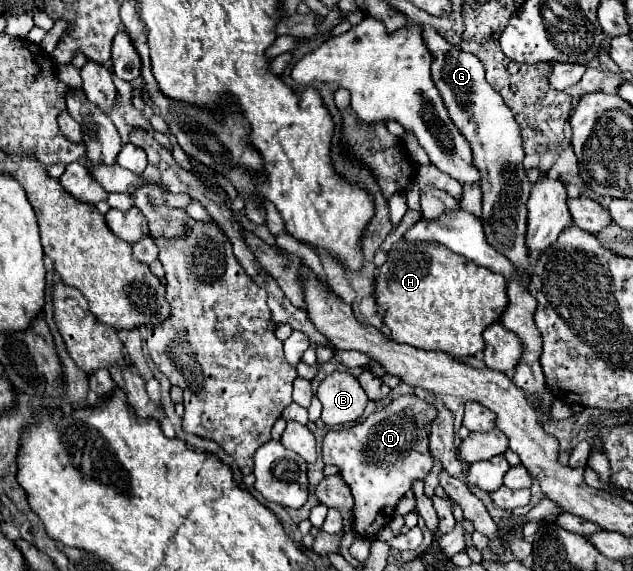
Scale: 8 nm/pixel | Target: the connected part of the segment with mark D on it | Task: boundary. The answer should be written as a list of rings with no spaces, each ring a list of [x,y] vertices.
[[[409,394],[409,396],[401,396],[401,398],[393,400],[387,408],[375,410],[365,422],[345,428],[345,430],[331,430],[325,436],[323,462],[339,466],[343,480],[347,482],[347,486],[353,492],[353,498],[355,498],[353,528],[359,536],[373,538],[379,528],[389,524],[397,502],[405,496],[405,492],[411,490],[413,480],[417,480],[417,478],[423,480],[429,474],[429,470],[433,466],[431,452],[429,452],[429,430],[431,430],[431,422],[435,416],[437,416],[437,412],[433,406],[429,406],[423,398]]]

